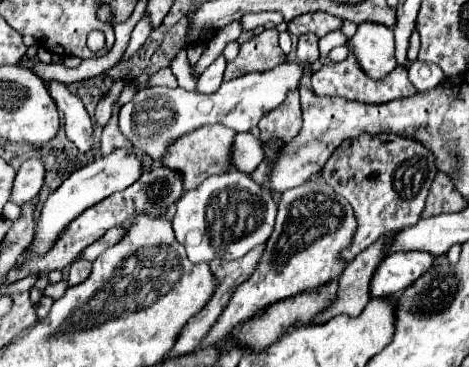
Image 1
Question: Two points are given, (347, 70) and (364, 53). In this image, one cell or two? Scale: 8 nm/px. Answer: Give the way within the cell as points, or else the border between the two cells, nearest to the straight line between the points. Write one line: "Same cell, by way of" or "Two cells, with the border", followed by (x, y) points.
Two cells, with the border (351, 52), (360, 69), (369, 78), (376, 81), (386, 78), (387, 74), (390, 74), (398, 65)

